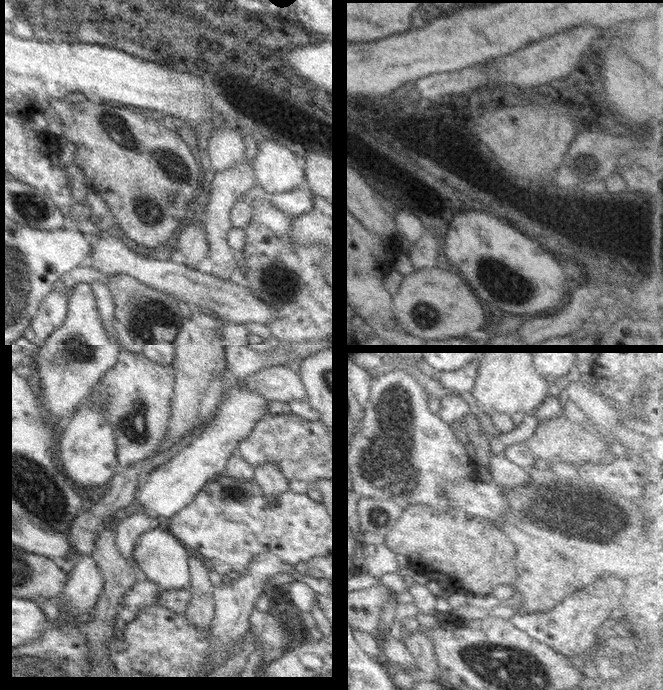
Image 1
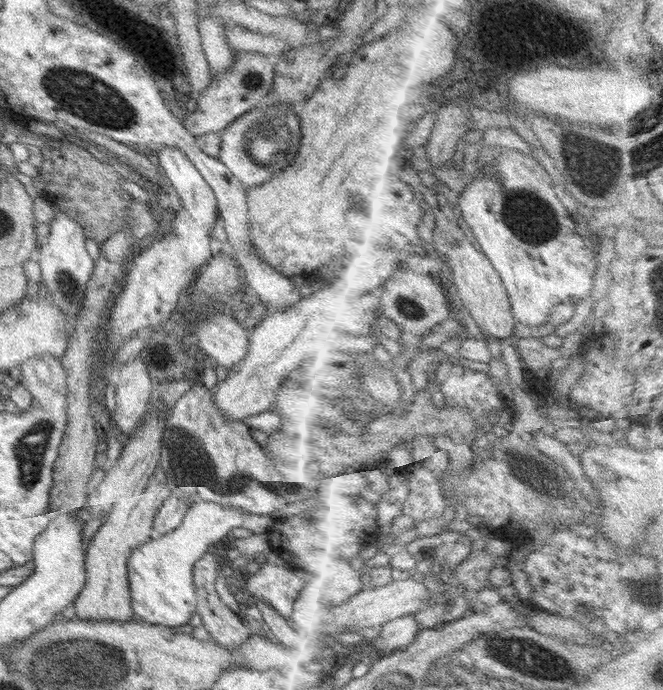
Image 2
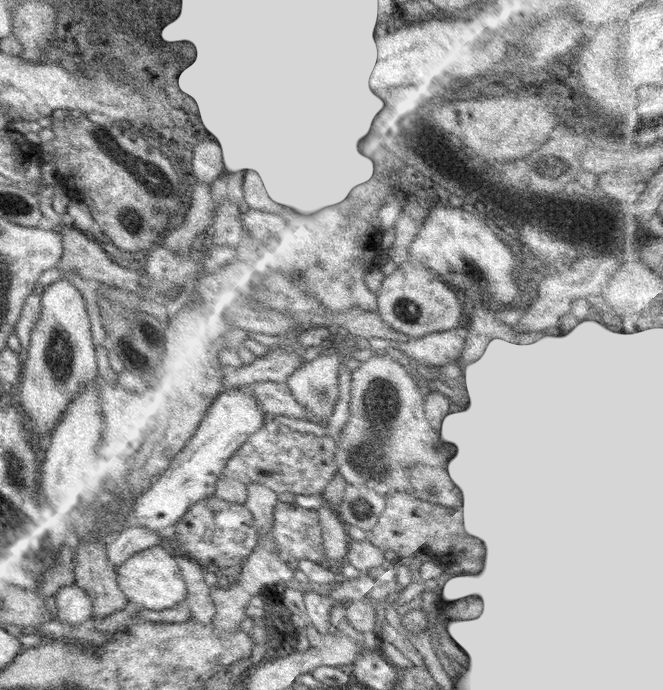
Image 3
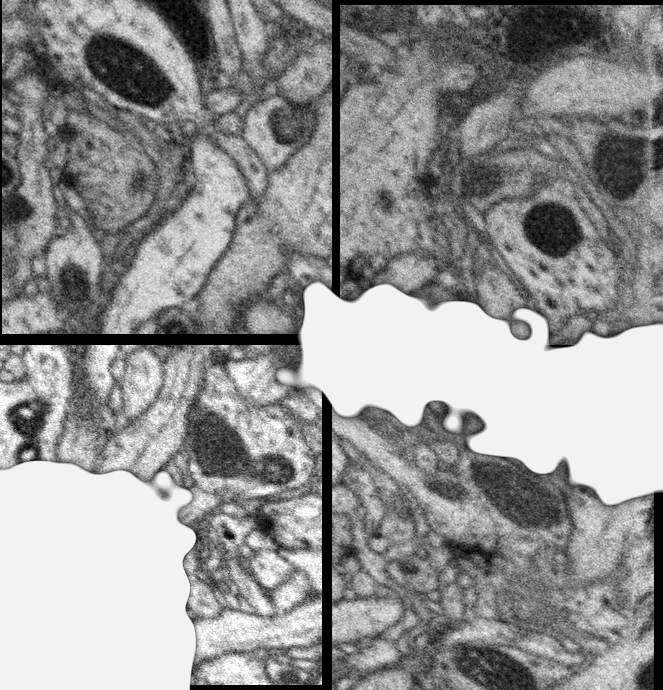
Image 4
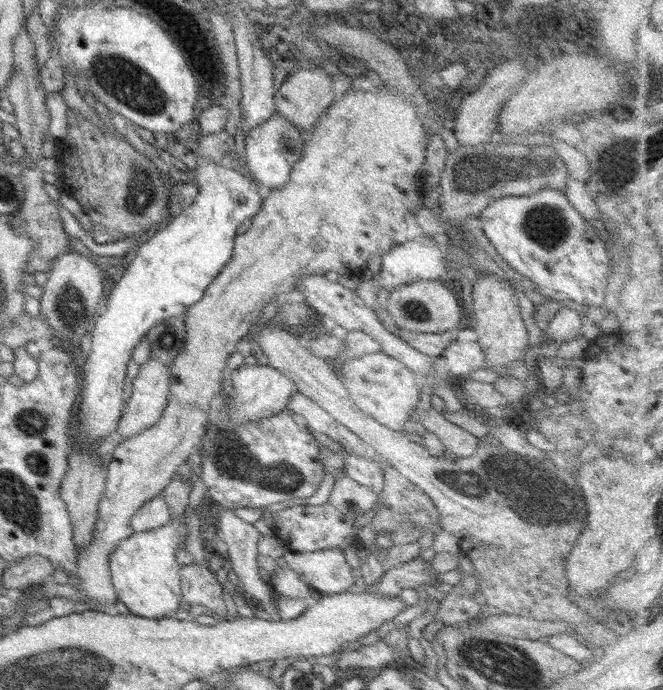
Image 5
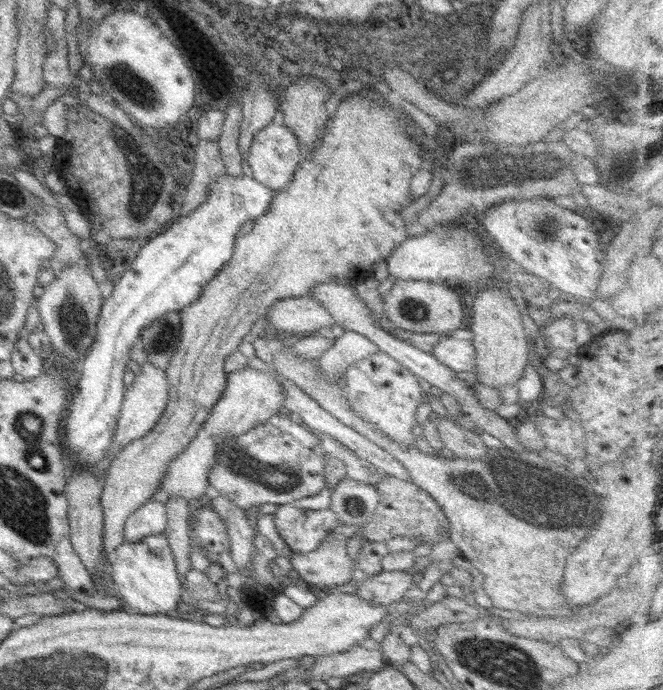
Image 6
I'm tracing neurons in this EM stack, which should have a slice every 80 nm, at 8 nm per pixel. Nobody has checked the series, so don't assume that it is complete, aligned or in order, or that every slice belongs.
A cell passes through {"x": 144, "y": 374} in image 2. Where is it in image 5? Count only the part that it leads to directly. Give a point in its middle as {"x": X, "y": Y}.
{"x": 149, "y": 393}

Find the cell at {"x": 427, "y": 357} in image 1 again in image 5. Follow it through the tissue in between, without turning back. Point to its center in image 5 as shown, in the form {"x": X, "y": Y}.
{"x": 460, "y": 358}

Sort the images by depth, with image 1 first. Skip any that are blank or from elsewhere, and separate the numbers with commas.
1, 3, 6, 5, 4, 2

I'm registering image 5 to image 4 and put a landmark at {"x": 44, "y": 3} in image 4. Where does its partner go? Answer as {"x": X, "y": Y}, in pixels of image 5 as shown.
{"x": 43, "y": 14}

